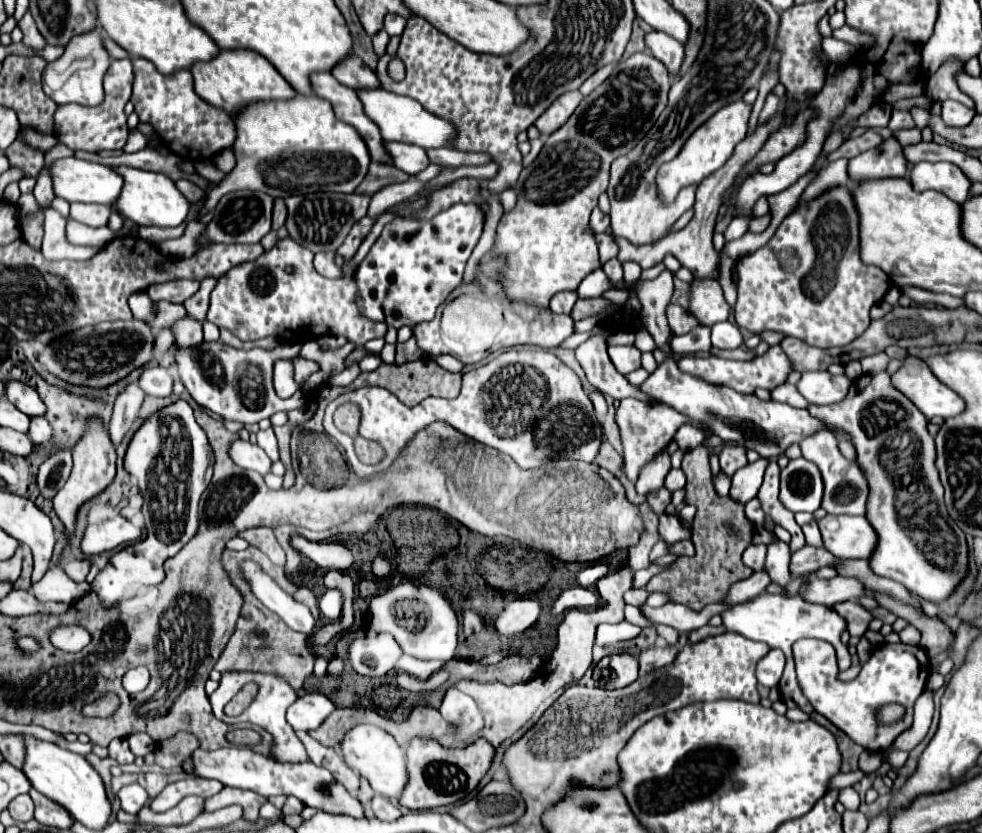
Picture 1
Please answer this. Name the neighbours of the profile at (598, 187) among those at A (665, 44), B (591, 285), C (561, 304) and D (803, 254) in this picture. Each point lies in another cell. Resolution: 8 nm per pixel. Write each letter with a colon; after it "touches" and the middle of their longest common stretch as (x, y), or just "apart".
A: touches (663, 65)
B: touches (584, 277)
C: touches (557, 293)
D: apart

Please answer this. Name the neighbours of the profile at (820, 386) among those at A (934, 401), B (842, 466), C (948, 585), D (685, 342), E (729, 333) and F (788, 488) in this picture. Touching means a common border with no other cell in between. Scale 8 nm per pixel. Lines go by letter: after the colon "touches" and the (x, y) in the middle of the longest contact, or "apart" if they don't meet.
A: apart
B: apart
C: touches (835, 401)
D: apart
E: apart
F: apart

